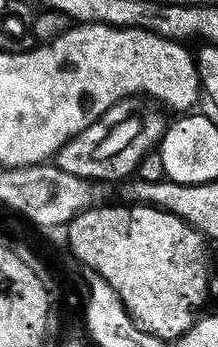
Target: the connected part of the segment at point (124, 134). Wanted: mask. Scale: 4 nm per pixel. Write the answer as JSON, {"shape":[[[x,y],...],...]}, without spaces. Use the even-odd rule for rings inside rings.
{"shape":[[[121,104],[105,113],[98,124],[99,129],[104,129],[100,136],[96,137],[95,127],[89,128],[62,148],[58,155],[59,171],[91,182],[122,179],[125,181],[133,177],[139,165],[145,163],[149,157],[147,155],[152,148],[155,149],[161,143],[168,131],[168,123],[166,124],[161,111],[132,112],[128,107],[130,106]]]}

